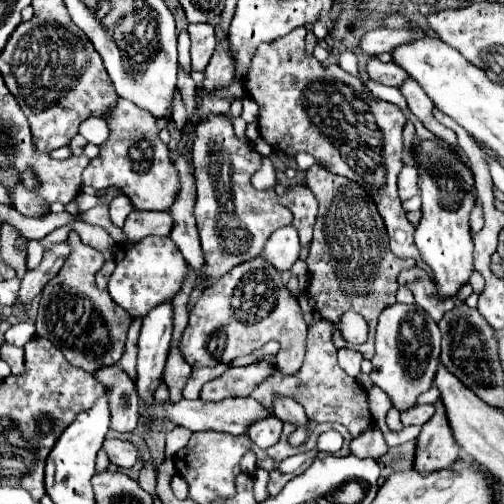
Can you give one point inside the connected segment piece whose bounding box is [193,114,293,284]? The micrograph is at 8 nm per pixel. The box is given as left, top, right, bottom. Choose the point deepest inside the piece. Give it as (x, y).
(234, 220)

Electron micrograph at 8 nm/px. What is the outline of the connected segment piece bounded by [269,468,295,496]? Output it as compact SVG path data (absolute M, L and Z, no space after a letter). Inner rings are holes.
M277 468L269 474L269 494L271 496L275 496L275 494L279 494L279 490L293 478L295 474L281 474Z

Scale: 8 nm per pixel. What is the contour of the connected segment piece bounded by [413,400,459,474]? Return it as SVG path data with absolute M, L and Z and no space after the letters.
M437 400L435 406L437 414L421 428L421 434L417 436L413 470L419 474L431 474L449 468L459 458L459 446L453 442L445 414L441 414L441 402Z

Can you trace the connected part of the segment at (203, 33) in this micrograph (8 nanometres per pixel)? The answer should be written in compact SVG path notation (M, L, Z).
M207 22L189 24L187 32L191 36L191 70L203 72L205 66L209 64L213 52L215 52L213 26L207 24Z

